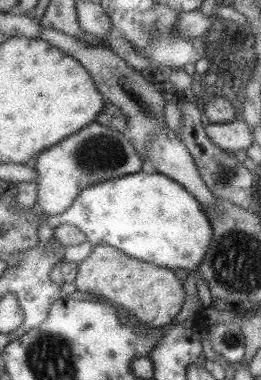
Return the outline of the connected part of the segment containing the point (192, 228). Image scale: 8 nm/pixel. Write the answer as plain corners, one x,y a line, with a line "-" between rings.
149,169
83,187
73,203
60,215
48,218
50,224
77,227
92,244
106,244
140,261
165,269
193,271
197,298
202,308
211,305
210,290
198,275
198,264
211,238
211,227
201,203
173,179

